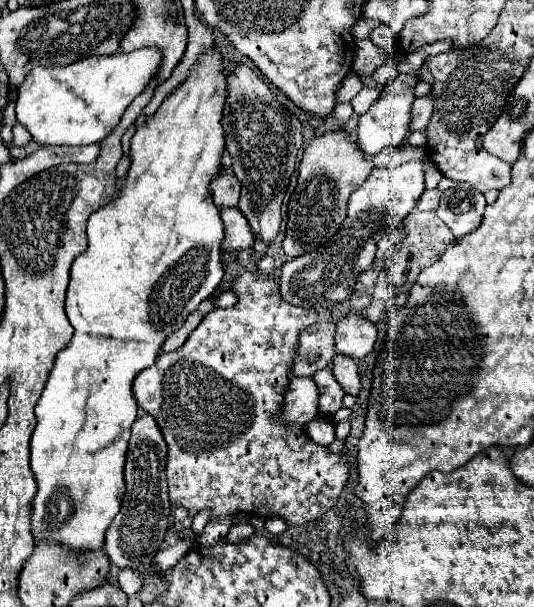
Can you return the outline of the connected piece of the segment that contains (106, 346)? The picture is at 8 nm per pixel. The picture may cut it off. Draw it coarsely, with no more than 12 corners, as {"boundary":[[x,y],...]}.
{"boundary":[[212,49],[72,263],[32,537],[98,551],[132,381],[224,277]]}

